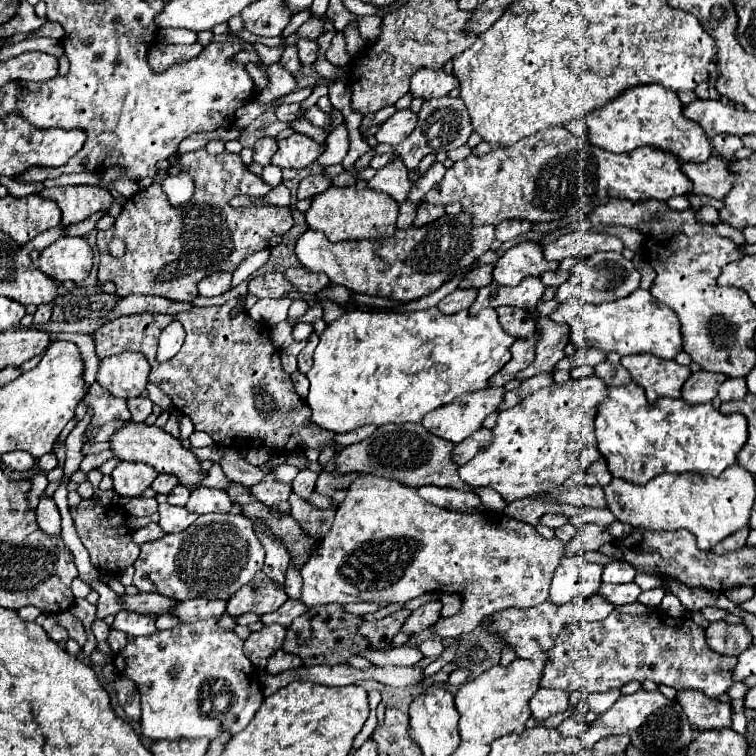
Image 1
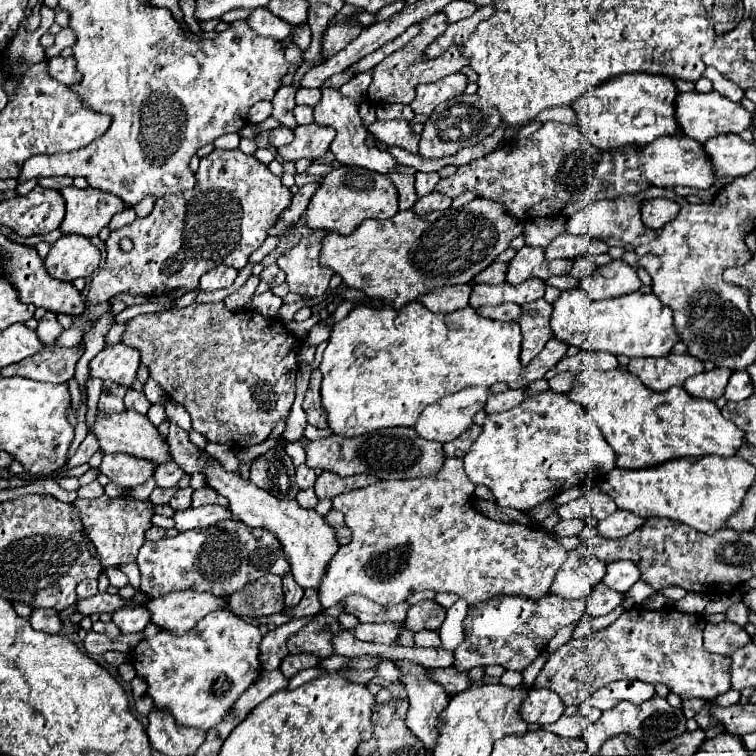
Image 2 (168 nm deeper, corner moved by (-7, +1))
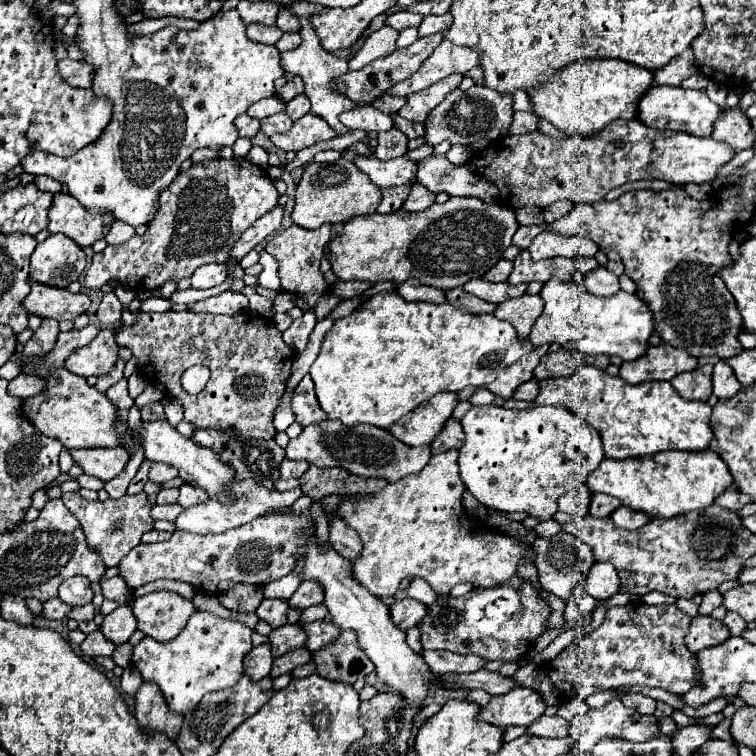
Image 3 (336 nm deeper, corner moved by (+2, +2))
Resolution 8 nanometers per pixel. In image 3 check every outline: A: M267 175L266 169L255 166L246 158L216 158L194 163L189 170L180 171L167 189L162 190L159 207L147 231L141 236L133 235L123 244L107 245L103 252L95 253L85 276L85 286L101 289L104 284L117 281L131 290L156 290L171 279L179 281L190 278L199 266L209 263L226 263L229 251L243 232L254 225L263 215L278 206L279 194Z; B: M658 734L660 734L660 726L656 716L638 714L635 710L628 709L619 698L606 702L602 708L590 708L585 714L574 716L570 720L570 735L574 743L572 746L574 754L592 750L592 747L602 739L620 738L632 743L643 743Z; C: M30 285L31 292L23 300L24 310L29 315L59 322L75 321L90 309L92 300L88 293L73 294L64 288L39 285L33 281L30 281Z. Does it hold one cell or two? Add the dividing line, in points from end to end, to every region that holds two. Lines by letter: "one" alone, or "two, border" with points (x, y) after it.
A: one
B: one
C: one

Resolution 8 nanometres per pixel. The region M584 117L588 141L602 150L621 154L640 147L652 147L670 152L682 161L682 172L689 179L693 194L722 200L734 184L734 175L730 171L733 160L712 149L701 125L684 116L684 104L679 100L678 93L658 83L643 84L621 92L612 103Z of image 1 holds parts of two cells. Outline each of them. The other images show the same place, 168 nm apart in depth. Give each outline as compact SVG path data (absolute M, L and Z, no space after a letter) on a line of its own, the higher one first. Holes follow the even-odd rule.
M658 83L643 84L621 92L612 103L585 115L588 141L615 154L629 153L640 147L670 152L682 163L705 163L712 156L712 145L700 124L684 116L678 93Z
M712 149L712 156L705 163L682 163L682 172L685 173L686 179L689 179L691 183L691 193L707 195L710 198L722 200L729 192L729 189L732 188L732 184L734 184L734 175L730 171L732 161L732 159Z

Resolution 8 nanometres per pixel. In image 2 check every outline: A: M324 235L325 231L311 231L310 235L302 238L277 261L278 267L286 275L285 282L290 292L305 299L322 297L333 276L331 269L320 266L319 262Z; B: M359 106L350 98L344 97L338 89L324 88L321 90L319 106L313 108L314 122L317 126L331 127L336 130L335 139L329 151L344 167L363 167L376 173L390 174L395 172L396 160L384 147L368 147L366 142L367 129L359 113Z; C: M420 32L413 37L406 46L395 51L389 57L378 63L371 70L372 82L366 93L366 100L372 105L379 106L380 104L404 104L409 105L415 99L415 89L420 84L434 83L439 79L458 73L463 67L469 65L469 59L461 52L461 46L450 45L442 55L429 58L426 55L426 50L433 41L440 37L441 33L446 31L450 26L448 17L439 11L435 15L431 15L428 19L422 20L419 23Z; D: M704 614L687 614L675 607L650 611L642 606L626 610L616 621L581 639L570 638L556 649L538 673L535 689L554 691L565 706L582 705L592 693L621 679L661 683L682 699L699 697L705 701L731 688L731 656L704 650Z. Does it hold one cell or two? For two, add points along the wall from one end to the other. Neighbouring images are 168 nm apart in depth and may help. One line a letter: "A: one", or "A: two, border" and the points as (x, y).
A: one
B: one
C: one
D: one

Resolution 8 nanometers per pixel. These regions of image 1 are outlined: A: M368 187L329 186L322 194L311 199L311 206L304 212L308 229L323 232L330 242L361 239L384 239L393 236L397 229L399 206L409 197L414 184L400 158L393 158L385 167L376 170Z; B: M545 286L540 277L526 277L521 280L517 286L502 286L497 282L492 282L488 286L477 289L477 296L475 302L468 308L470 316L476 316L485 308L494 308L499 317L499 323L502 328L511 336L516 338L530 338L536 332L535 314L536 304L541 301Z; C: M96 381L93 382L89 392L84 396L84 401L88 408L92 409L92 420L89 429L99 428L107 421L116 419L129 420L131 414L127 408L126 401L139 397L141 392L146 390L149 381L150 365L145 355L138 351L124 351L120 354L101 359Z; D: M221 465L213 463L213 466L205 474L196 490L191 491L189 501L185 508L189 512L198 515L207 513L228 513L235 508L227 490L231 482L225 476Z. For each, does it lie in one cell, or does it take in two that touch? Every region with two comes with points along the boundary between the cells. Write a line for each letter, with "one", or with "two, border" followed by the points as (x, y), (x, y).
A: two, border (367, 187), (388, 193), (400, 204)
B: two, border (495, 309), (500, 305), (511, 305), (534, 312)
C: two, border (95, 381), (112, 395), (120, 397), (125, 401)
D: two, border (198, 486), (212, 488), (226, 491)

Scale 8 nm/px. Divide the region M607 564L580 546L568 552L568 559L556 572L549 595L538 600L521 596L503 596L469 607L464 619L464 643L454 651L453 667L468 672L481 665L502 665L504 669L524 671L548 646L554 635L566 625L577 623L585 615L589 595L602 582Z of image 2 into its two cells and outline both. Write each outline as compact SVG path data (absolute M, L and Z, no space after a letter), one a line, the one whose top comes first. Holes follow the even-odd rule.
M577 547L577 549L568 552L568 559L556 572L556 577L554 578L554 582L552 582L552 586L550 586L549 594L567 600L589 598L589 595L592 595L592 591L595 590L596 585L602 582L606 573L606 566L607 564L604 561L600 561L594 555L589 554L586 547Z
M552 594L538 600L503 596L469 607L464 619L466 639L453 653L453 667L458 672L468 672L479 665L502 665L505 670L522 672L543 653L560 629L585 615L588 601L589 598L567 600Z

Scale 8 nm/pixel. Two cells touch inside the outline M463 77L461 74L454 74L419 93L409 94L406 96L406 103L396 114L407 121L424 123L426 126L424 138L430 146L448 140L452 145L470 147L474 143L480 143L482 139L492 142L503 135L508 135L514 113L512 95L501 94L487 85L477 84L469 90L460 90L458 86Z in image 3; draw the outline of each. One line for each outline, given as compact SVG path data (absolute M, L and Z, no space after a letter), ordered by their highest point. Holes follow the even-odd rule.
M454 74L451 77L443 78L442 81L436 82L435 85L421 90L419 93L409 94L406 96L406 103L396 114L407 121L425 123L431 110L443 102L452 90L457 89L463 77L461 74Z
M487 85L472 86L469 90L452 90L443 102L431 110L428 120L425 121L425 140L430 146L436 146L444 140L452 145L461 144L470 147L474 143L480 143L482 139L490 142L503 135L508 135L513 122L514 101L512 95L501 94L498 90L488 88Z

